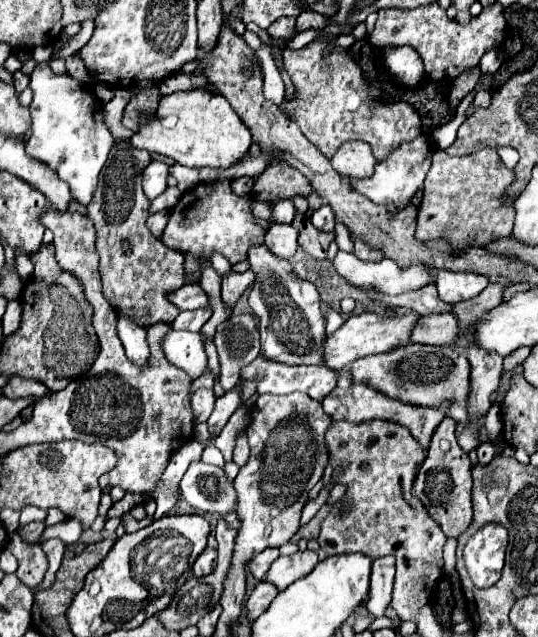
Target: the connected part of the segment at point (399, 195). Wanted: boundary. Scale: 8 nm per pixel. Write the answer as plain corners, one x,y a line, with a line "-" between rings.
419,136
411,142
395,148
395,152
391,152
391,156
387,156
387,160
377,162
371,178
351,180
351,188
355,188
355,192
367,196
375,204
389,206
389,214
397,214
399,210
403,210
409,204
409,200
419,192
419,188
423,188
427,168
431,168
431,156
433,156
433,152
429,150
427,138

